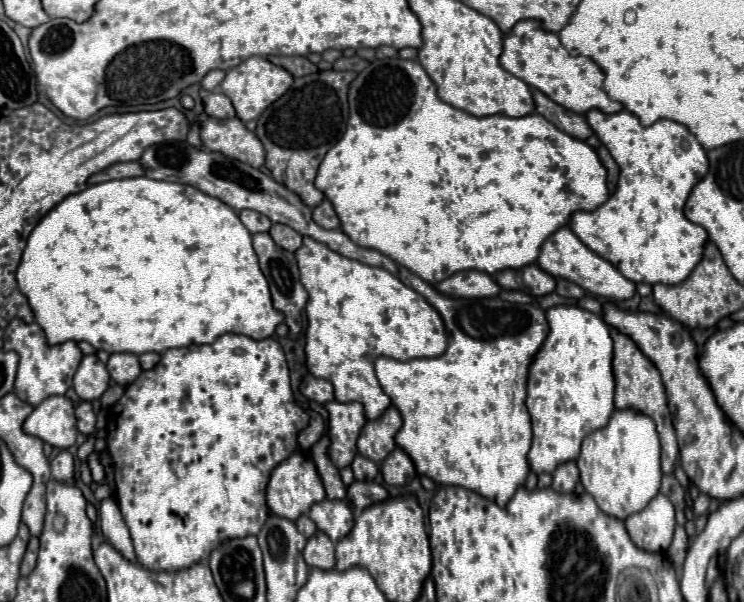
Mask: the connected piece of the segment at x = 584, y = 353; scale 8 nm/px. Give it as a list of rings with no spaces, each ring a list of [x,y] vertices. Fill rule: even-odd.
[[[556,305],[546,311],[550,333],[544,347],[534,357],[528,377],[528,397],[526,407],[532,417],[532,449],[528,453],[528,463],[534,473],[552,473],[558,463],[574,461],[580,455],[580,443],[590,431],[602,429],[610,415],[614,413],[614,373],[612,373],[612,337],[610,327],[596,313],[584,311],[576,305]]]

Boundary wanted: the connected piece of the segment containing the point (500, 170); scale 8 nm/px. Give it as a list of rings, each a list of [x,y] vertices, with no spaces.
[[[374,59],[350,85],[348,91],[348,105],[350,105],[350,117],[348,117],[348,129],[344,137],[326,153],[318,167],[316,175],[316,187],[332,201],[338,217],[340,217],[340,229],[346,231],[346,235],[358,243],[360,247],[376,249],[384,255],[388,255],[398,265],[410,269],[418,277],[422,277],[428,283],[438,283],[458,271],[474,269],[484,271],[488,275],[494,275],[504,269],[522,269],[530,263],[536,263],[540,255],[542,243],[558,229],[566,227],[576,211],[594,211],[608,199],[608,187],[606,187],[606,167],[602,165],[598,153],[586,145],[580,139],[574,139],[554,127],[550,121],[546,121],[542,115],[532,113],[520,119],[510,119],[504,115],[492,115],[492,117],[474,117],[466,111],[460,111],[448,103],[444,103],[438,97],[436,85],[426,75],[422,65],[418,61],[406,61],[406,59]]]

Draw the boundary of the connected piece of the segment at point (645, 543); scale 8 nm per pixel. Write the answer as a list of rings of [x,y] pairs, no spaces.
[[[658,493],[640,513],[626,519],[626,531],[632,543],[644,551],[666,553],[674,537],[674,505],[672,501]]]

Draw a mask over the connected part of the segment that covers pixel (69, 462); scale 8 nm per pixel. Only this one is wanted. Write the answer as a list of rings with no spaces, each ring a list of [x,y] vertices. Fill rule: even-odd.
[[[60,451],[52,461],[52,473],[58,481],[74,483],[74,457],[68,451]]]

